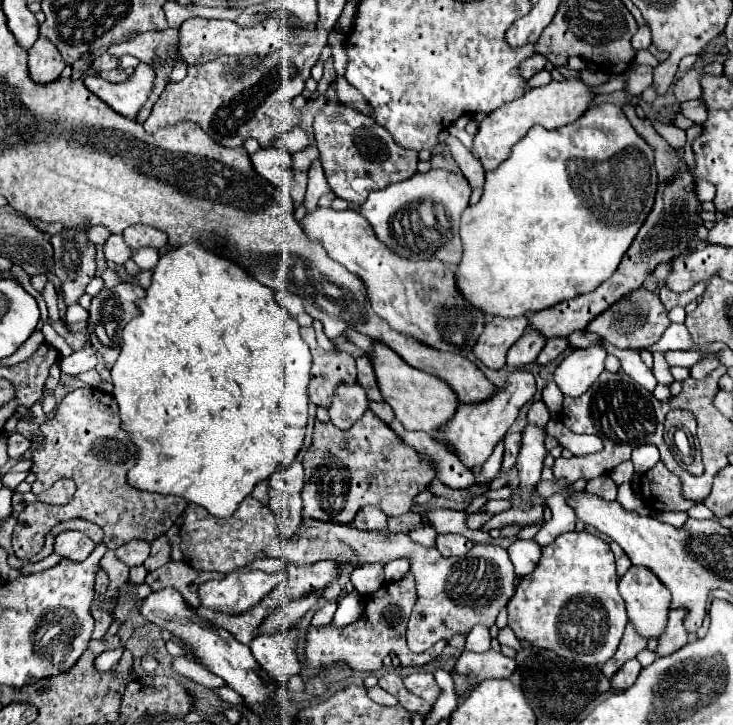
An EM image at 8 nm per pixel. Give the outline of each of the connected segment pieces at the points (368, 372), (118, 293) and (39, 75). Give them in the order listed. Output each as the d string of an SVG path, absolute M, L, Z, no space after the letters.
M361 355L357 357L357 383L365 387L367 397L373 401L383 401L381 391L377 387L377 377L373 373L373 363L369 355Z
M117 283L113 289L103 289L99 291L99 295L93 297L91 307L89 307L89 339L95 347L95 351L105 359L107 367L111 367L119 355L119 347L121 347L121 333L123 327L137 315L137 307L135 307L135 299L143 297L145 291L139 285L133 283Z
M39 35L33 47L29 49L31 79L37 83L51 83L61 75L63 69L65 69L65 61L61 59L61 53L57 51L57 47L53 47L49 39Z

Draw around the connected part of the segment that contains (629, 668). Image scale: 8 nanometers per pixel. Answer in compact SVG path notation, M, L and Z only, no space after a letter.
M629 659L627 663L623 663L623 667L611 677L611 687L617 689L617 691L623 691L623 689L629 689L635 681L637 681L637 675L641 671L641 665L637 659Z

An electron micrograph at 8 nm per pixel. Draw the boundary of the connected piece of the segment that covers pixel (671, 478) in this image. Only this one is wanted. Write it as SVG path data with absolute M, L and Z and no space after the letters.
M661 461L641 475L641 495L653 511L689 511L693 501L681 497L679 479Z

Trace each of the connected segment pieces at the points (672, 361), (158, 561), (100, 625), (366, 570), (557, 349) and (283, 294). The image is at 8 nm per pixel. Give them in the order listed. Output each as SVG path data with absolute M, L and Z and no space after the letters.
M667 351L663 353L665 355L665 361L669 365L681 365L681 367L693 367L699 359L703 359L707 353L699 353L699 351L693 351L693 353L687 353L687 351Z
M161 535L161 539L155 539L151 543L151 552L149 559L145 561L145 569L147 571L155 571L155 569L163 567L169 561L171 561L171 545L169 545L167 537Z
M91 609L93 611L93 619L95 619L95 631L93 631L93 639L101 639L105 633L107 633L107 629L109 629L109 625L111 625L111 615L109 613L105 613L105 611L99 611L99 609Z
M365 565L353 569L351 583L357 593L371 595L373 591L377 591L377 587L383 585L383 565Z
M549 339L547 345L543 347L543 351L539 353L537 363L539 363L539 365L547 365L547 363L551 363L551 361L557 359L561 353L565 353L567 347L569 347L569 343L567 343L565 339Z
M283 289L283 291L277 291L277 301L279 301L279 305L283 305L291 315L301 315L301 313L305 311L301 299L299 299L297 295L285 291L285 289Z

